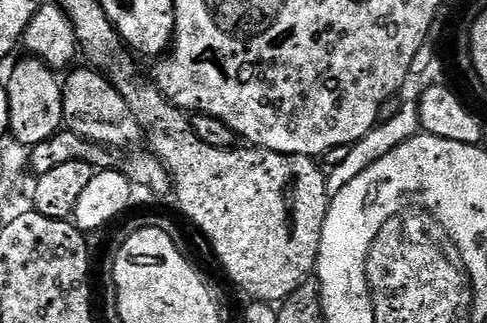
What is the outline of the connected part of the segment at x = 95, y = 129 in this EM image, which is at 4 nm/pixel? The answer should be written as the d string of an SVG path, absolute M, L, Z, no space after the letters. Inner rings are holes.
M86 66L72 69L62 83L64 127L80 138L97 142L110 149L133 150L145 141L145 134L113 83L100 71Z

